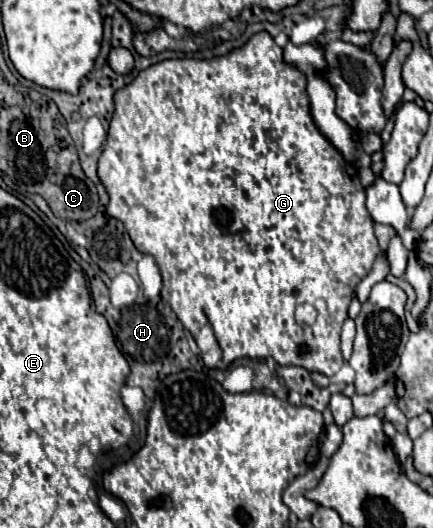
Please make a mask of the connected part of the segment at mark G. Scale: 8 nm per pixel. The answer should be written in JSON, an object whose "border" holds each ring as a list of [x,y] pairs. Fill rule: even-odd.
{"border":[[[268,32],[254,34],[242,48],[236,48],[224,56],[210,60],[174,58],[152,64],[142,70],[128,86],[114,94],[114,116],[108,130],[108,140],[98,160],[98,176],[110,196],[108,214],[124,222],[134,246],[142,254],[152,254],[162,272],[162,300],[172,306],[184,328],[196,338],[202,358],[208,368],[228,368],[236,358],[268,358],[272,356],[282,366],[302,366],[308,372],[320,372],[334,376],[344,364],[340,352],[340,330],[348,318],[348,304],[354,296],[358,282],[372,270],[376,256],[380,254],[378,240],[374,236],[374,222],[366,210],[366,194],[358,178],[358,170],[344,160],[344,156],[328,142],[328,138],[316,128],[310,102],[306,94],[304,74],[284,64],[282,48],[272,40]],[[298,304],[312,304],[318,318],[312,326],[300,326],[294,320],[294,308]]]}

